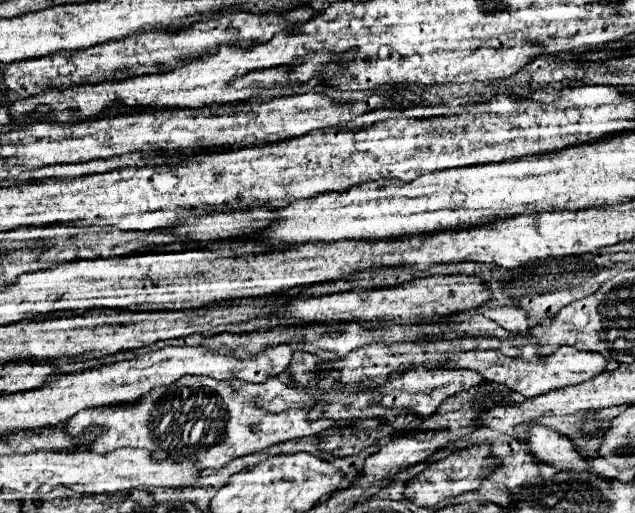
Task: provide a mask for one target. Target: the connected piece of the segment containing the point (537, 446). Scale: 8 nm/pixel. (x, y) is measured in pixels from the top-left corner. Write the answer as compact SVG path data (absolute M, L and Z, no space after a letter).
M529 425L531 435L527 439L527 447L535 457L539 457L545 465L553 465L561 471L585 471L587 465L591 465L589 459L583 459L571 445L567 437L561 437L559 433L541 427L541 425Z

